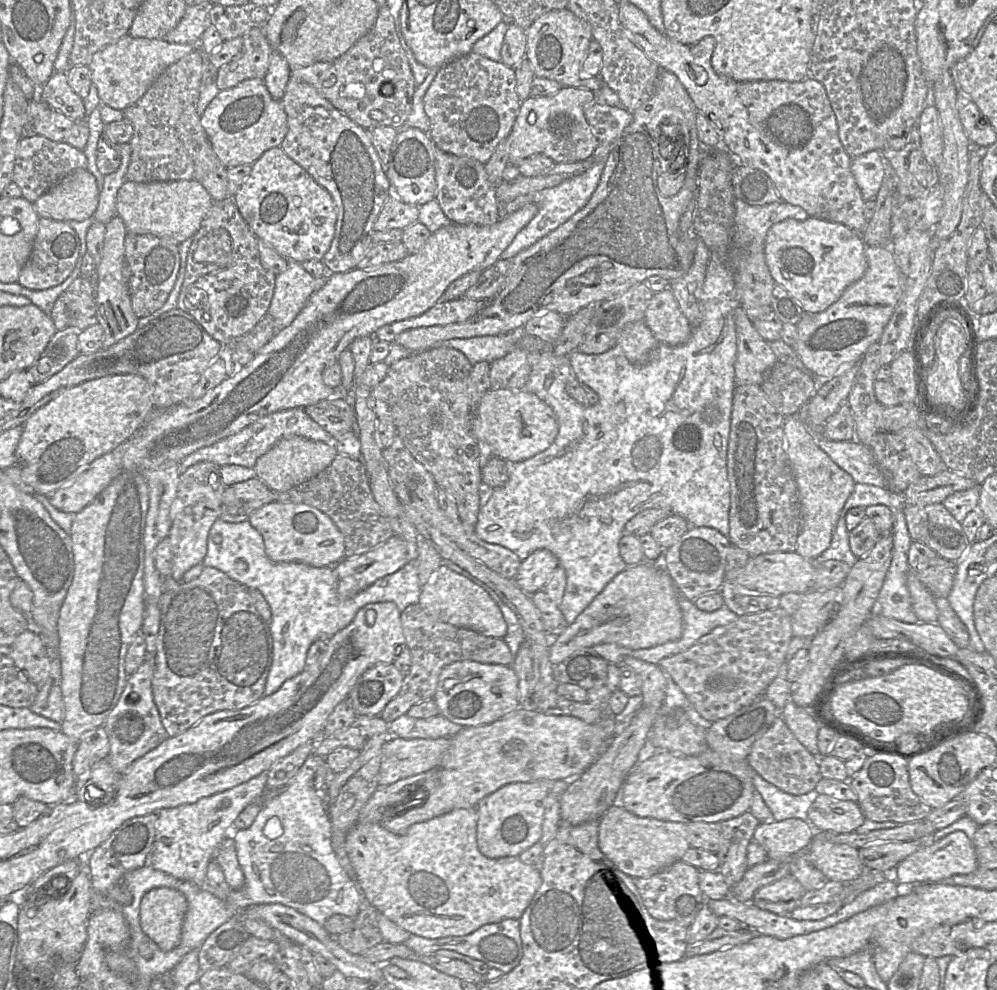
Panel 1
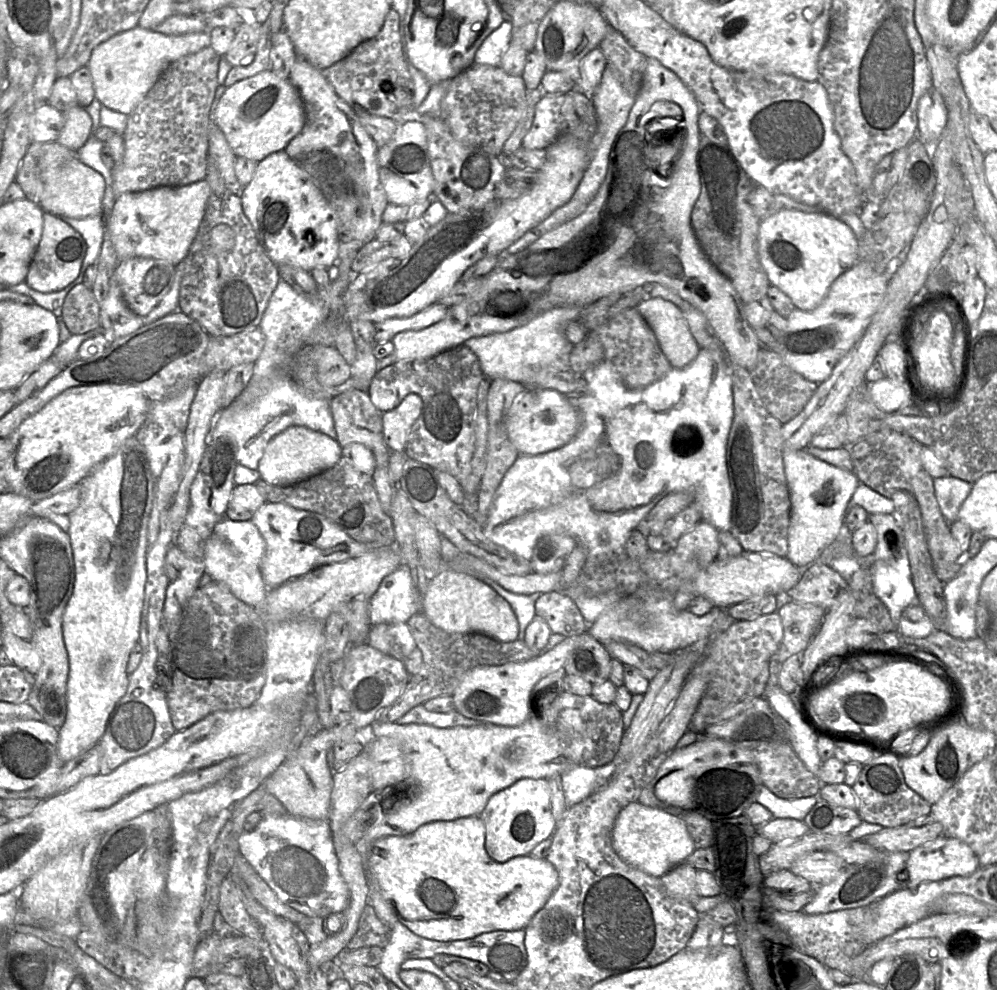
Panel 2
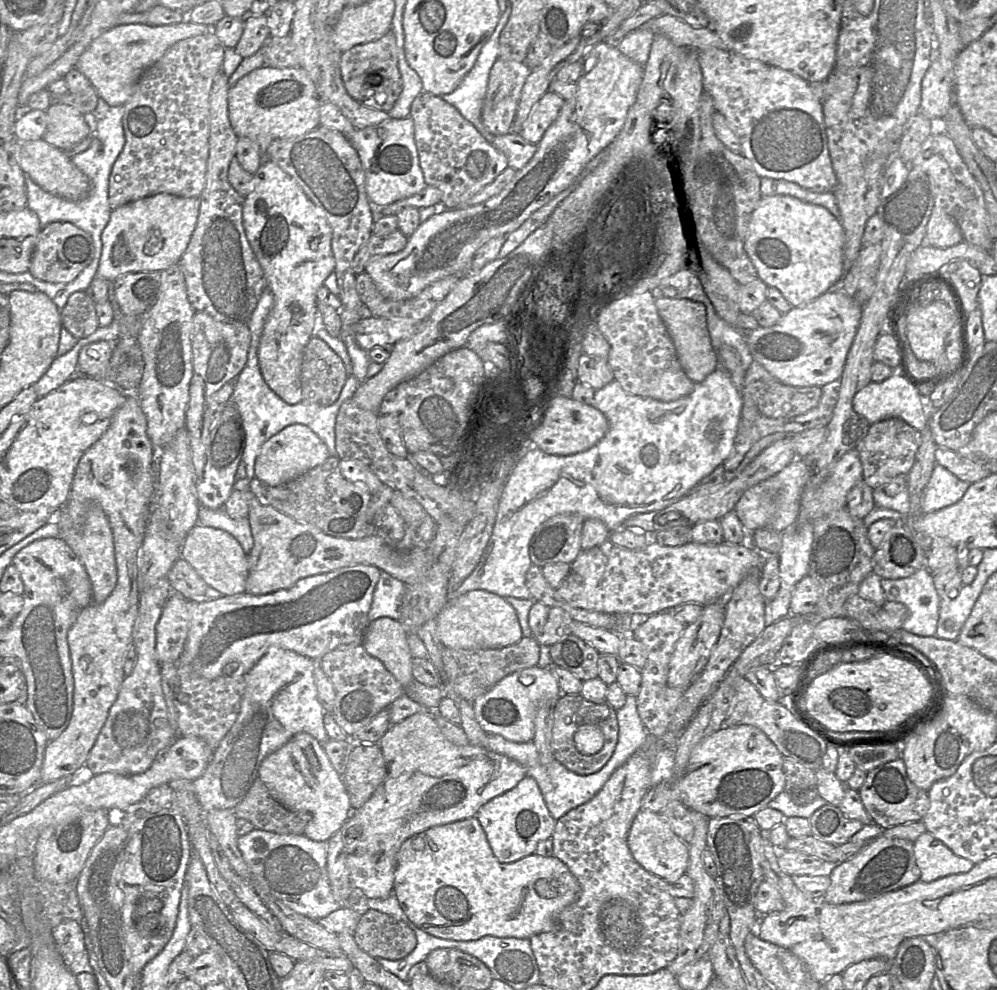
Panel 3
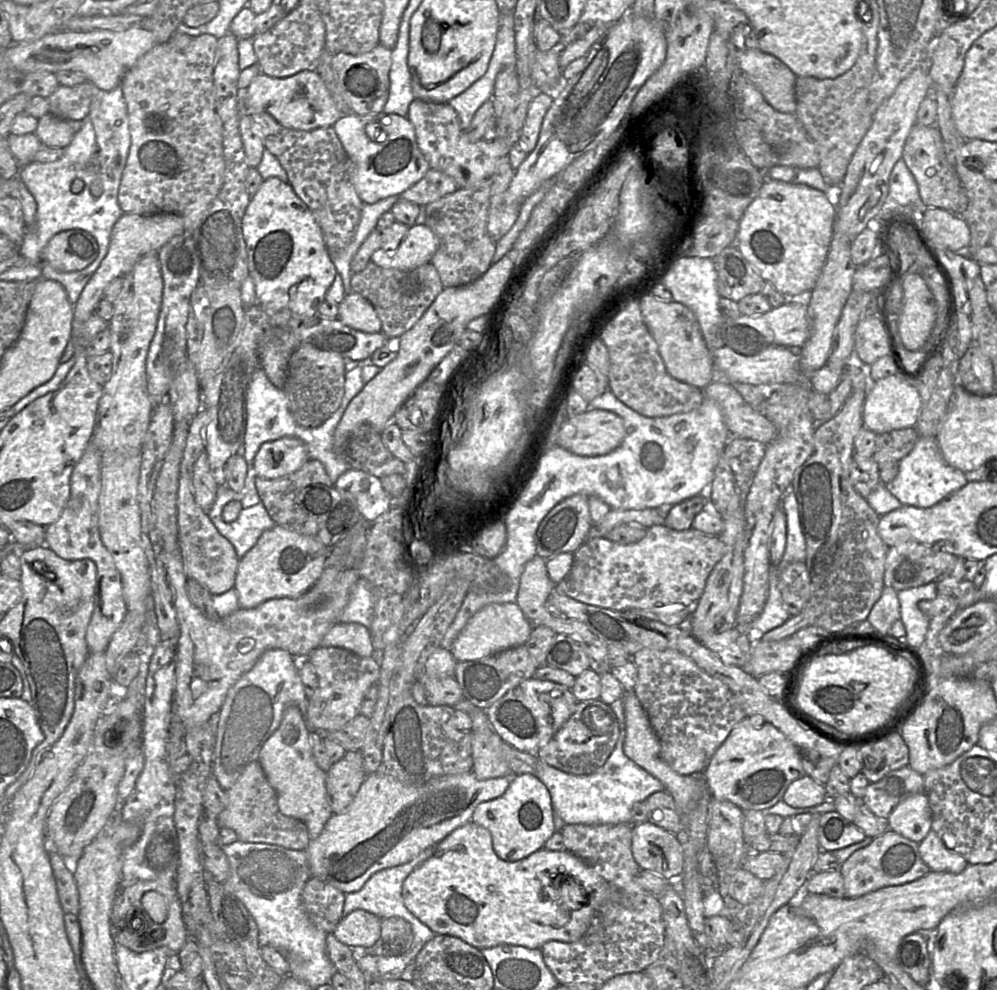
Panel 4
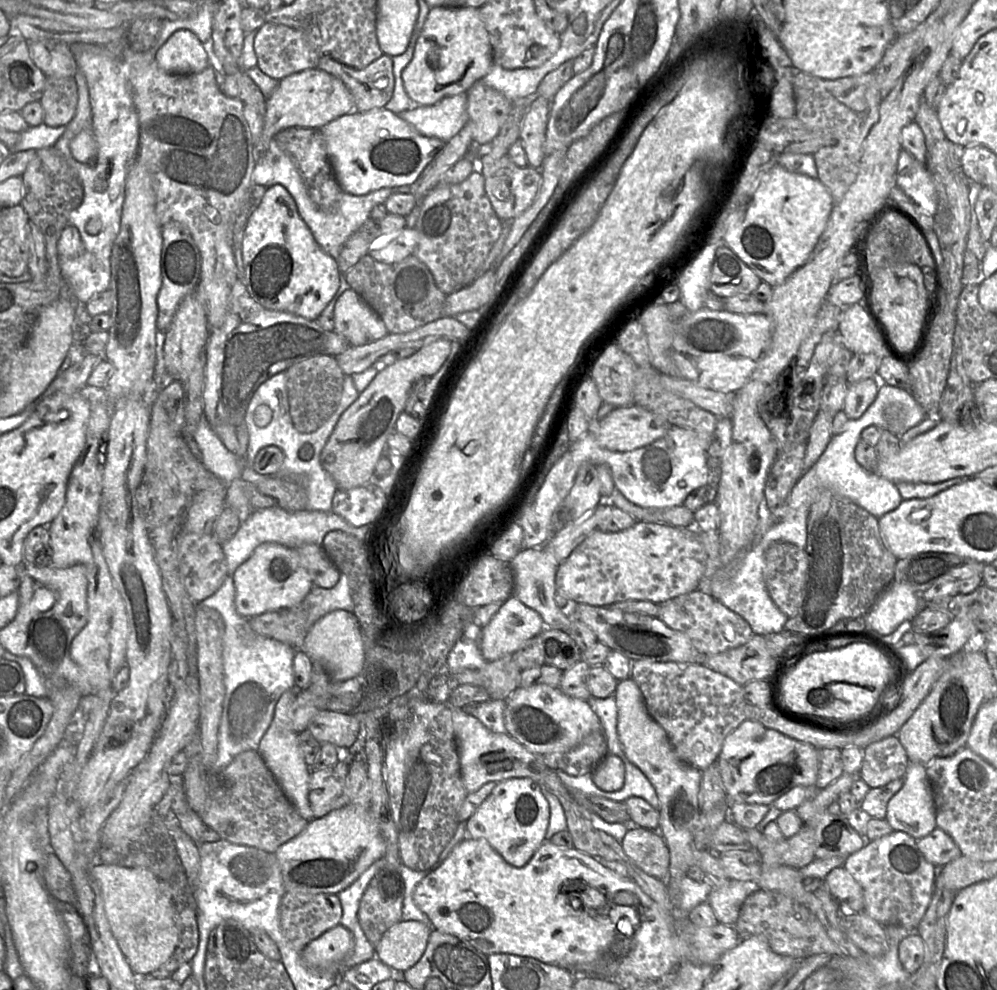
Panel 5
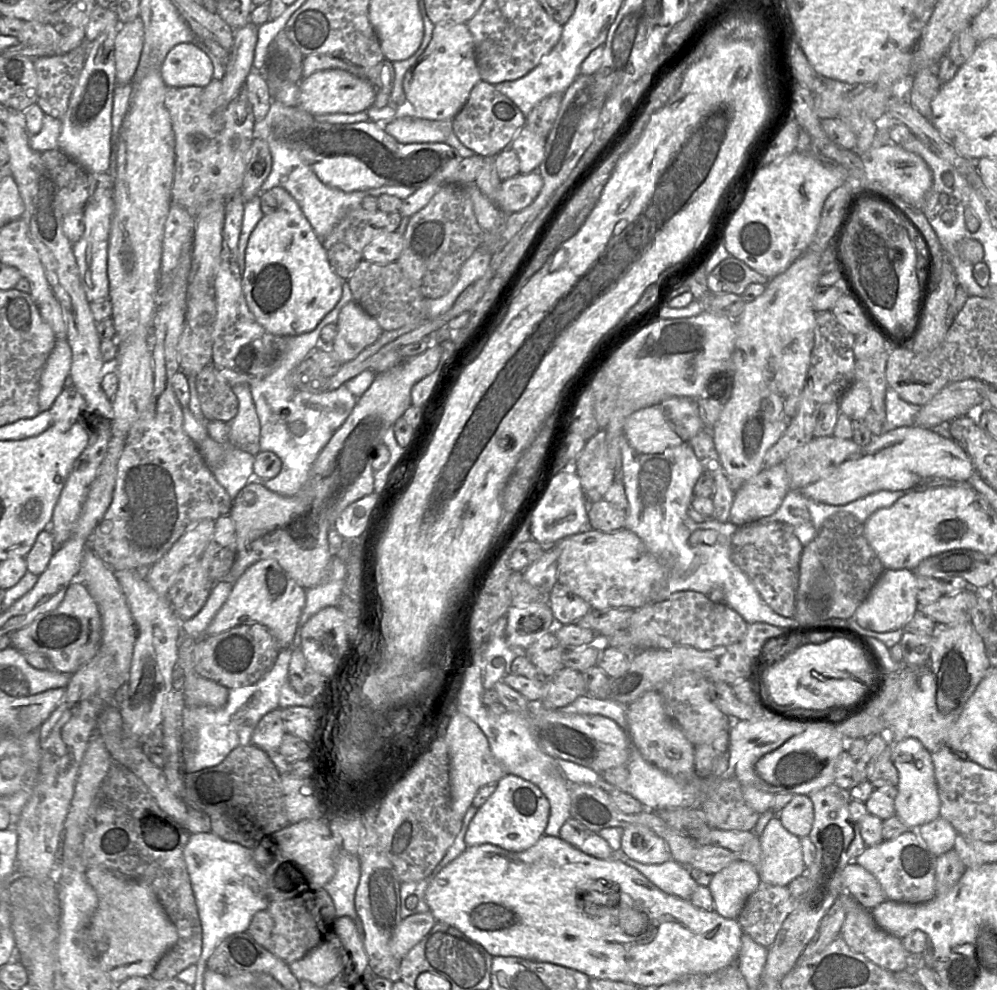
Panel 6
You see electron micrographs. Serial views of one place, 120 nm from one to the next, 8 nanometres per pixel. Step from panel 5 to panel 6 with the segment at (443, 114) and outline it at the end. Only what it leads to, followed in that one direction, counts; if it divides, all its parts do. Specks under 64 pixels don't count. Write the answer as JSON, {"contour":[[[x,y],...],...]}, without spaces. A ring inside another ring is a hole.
{"contour":[[[399,116],[385,125],[385,131],[403,144],[445,142],[453,131],[453,120],[427,120]]]}

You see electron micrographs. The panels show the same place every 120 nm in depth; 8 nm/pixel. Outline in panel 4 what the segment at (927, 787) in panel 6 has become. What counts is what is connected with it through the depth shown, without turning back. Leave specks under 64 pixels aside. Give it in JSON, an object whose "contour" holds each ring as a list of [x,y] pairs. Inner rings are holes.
{"contour":[[[925,792],[900,802],[887,818],[888,829],[914,842],[921,842],[931,830],[931,810]]]}

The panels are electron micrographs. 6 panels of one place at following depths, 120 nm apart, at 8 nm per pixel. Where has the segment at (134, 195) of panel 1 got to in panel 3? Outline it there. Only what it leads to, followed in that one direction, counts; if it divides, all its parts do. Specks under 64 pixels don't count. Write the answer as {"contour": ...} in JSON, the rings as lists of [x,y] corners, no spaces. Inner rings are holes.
{"contour":[[[159,193],[127,203],[111,212],[110,220],[102,233],[102,256],[97,276],[116,281],[122,275],[136,272],[163,271],[179,264],[196,228],[200,197],[185,198]]]}

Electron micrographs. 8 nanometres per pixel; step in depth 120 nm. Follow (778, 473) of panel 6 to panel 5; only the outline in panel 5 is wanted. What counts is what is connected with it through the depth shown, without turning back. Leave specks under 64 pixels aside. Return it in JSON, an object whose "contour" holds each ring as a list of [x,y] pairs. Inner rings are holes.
{"contour":[[[822,408],[819,409],[811,427],[805,455],[803,458],[803,474],[809,470],[822,455],[832,437],[832,414]]]}

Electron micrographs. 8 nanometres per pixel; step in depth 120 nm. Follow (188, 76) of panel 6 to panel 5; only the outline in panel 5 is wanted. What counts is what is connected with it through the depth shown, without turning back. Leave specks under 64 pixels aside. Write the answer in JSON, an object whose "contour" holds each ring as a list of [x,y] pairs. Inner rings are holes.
{"contour":[[[179,30],[159,48],[158,66],[167,73],[189,75],[209,66],[208,54],[203,43],[188,30]]]}

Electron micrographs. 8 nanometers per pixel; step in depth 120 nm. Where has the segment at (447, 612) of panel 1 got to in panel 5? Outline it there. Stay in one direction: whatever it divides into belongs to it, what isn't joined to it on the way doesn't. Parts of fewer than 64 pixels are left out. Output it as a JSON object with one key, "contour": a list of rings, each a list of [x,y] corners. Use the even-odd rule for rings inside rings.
{"contour":[[[512,596],[481,630],[479,649],[488,662],[512,656],[526,641],[537,637],[545,628],[542,617],[536,611]]]}

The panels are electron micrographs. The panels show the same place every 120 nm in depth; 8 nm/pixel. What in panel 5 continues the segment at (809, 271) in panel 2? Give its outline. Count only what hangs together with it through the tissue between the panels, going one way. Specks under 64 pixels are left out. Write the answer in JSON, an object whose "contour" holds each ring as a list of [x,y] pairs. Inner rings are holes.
{"contour":[[[777,165],[762,177],[750,201],[729,216],[724,242],[762,282],[774,288],[783,283],[810,257],[827,225],[833,207],[829,190],[819,179],[790,172]]]}

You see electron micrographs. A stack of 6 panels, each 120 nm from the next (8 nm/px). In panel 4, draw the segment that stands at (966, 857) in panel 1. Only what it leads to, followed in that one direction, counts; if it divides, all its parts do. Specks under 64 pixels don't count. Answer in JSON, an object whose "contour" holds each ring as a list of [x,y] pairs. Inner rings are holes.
{"contour":[[[932,829],[918,843],[921,859],[933,872],[961,873],[968,862],[962,855],[945,846],[943,840]]]}

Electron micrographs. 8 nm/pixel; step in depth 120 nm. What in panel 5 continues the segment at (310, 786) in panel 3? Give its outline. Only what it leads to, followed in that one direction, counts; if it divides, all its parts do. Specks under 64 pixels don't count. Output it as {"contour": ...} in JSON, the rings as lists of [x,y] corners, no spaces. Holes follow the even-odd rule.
{"contour":[[[294,686],[280,697],[271,725],[260,741],[258,752],[280,785],[285,796],[293,804],[301,817],[309,822],[314,819],[308,799],[311,768],[303,758],[298,743],[298,733],[293,730],[292,721],[289,716],[289,709],[299,692]]]}

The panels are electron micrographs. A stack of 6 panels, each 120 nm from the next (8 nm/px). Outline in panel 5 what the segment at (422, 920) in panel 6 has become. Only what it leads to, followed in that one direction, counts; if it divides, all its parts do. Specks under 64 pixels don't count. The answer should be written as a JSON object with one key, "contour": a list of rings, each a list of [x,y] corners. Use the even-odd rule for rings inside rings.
{"contour":[[[399,921],[376,945],[377,957],[391,968],[404,972],[420,960],[431,932],[431,926],[421,921]]]}

